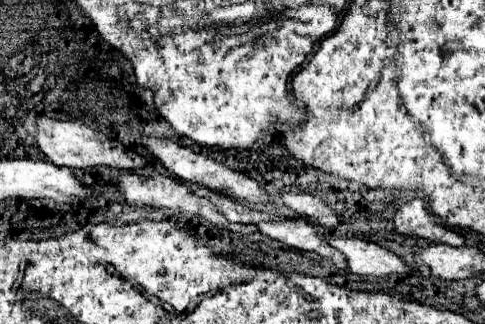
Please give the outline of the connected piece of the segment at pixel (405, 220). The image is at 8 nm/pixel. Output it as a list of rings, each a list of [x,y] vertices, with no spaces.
[[[413,199],[395,213],[395,229],[405,235],[415,235],[431,243],[447,245],[465,245],[465,237],[453,229],[445,229],[439,223],[433,223],[431,215],[425,209],[421,199]]]

